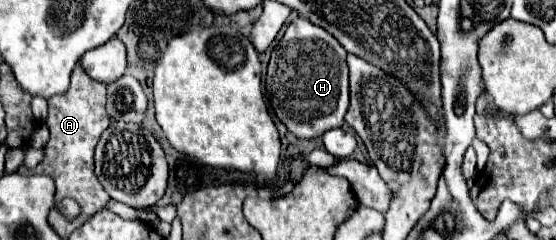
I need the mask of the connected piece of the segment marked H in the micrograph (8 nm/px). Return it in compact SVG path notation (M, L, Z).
M299 16L295 18L275 50L271 52L269 60L269 70L265 76L265 96L277 114L277 118L287 126L289 132L293 132L297 138L317 138L323 136L331 128L343 126L343 118L349 108L349 72L347 72L347 62L345 62L345 48L331 36L327 30L311 24L307 18Z

